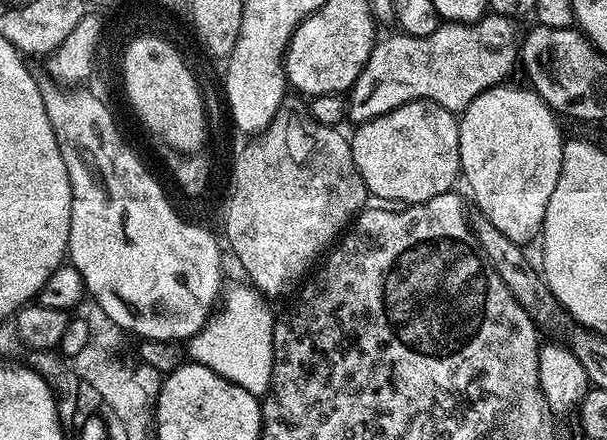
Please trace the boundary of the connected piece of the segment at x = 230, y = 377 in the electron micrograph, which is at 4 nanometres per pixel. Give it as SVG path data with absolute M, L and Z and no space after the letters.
M229 287L206 325L199 330L198 335L191 336L190 358L203 367L208 367L222 379L237 384L249 394L262 397L271 385L276 316L273 311L271 315L271 307L267 304L270 302L254 287Z

